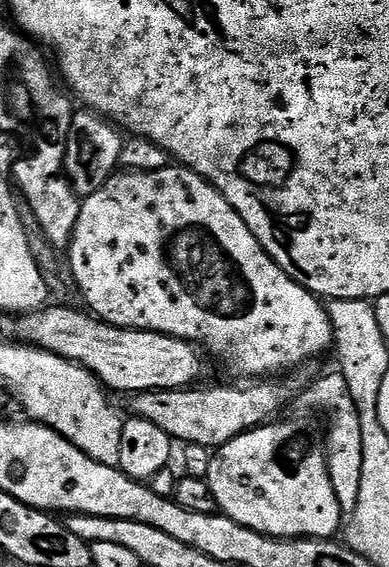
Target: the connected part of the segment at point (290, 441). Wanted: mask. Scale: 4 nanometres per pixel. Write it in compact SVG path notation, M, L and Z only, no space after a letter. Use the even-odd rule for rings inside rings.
M291 420L284 424L275 423L279 422L267 422L249 432L242 432L212 455L215 457L205 471L205 479L209 490L213 490L213 498L219 503L219 512L249 530L275 536L278 540L330 540L336 535L339 520L342 521L345 515L339 509L337 494L330 482L327 453L303 433L301 425Z

